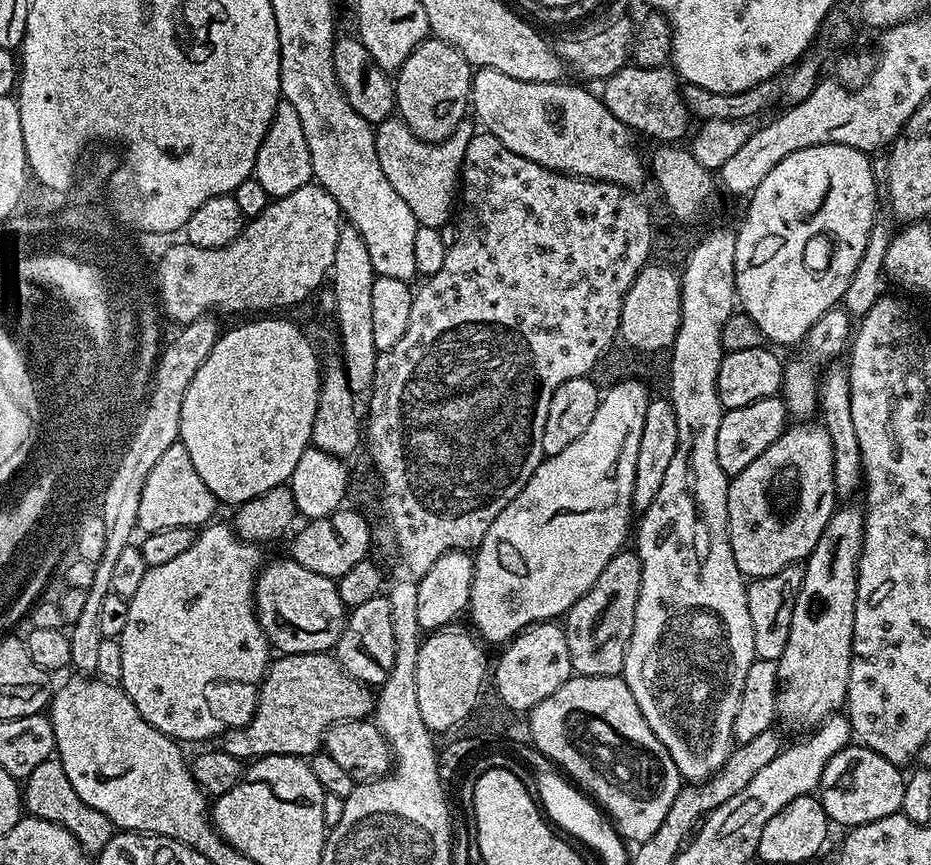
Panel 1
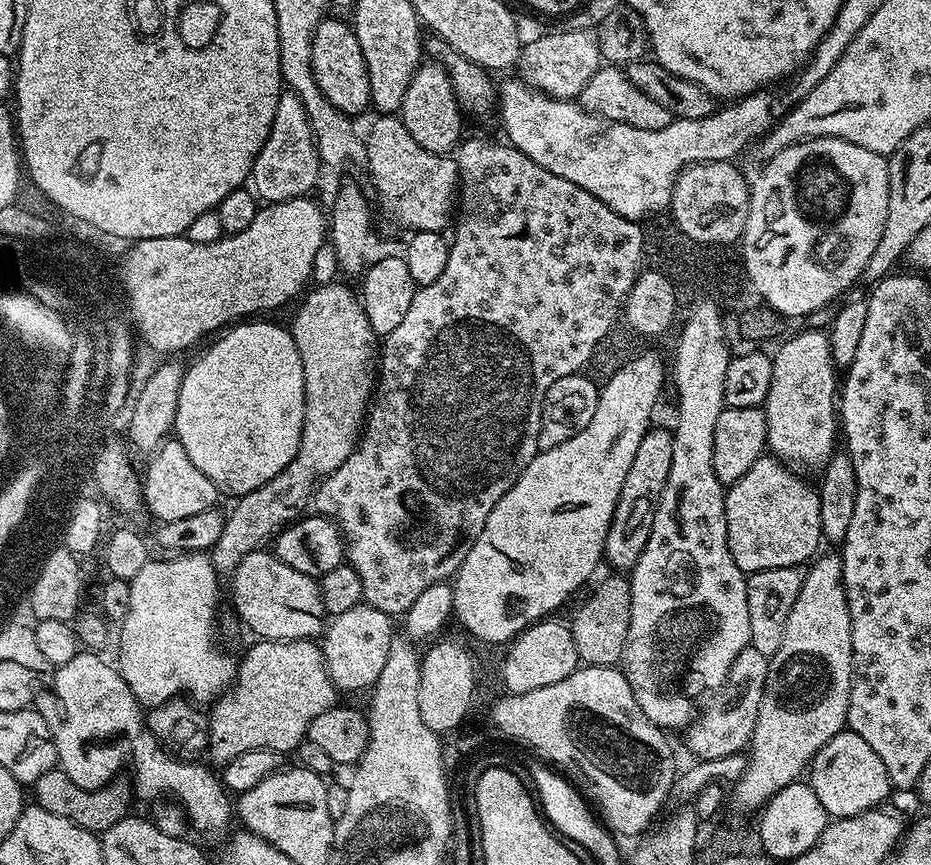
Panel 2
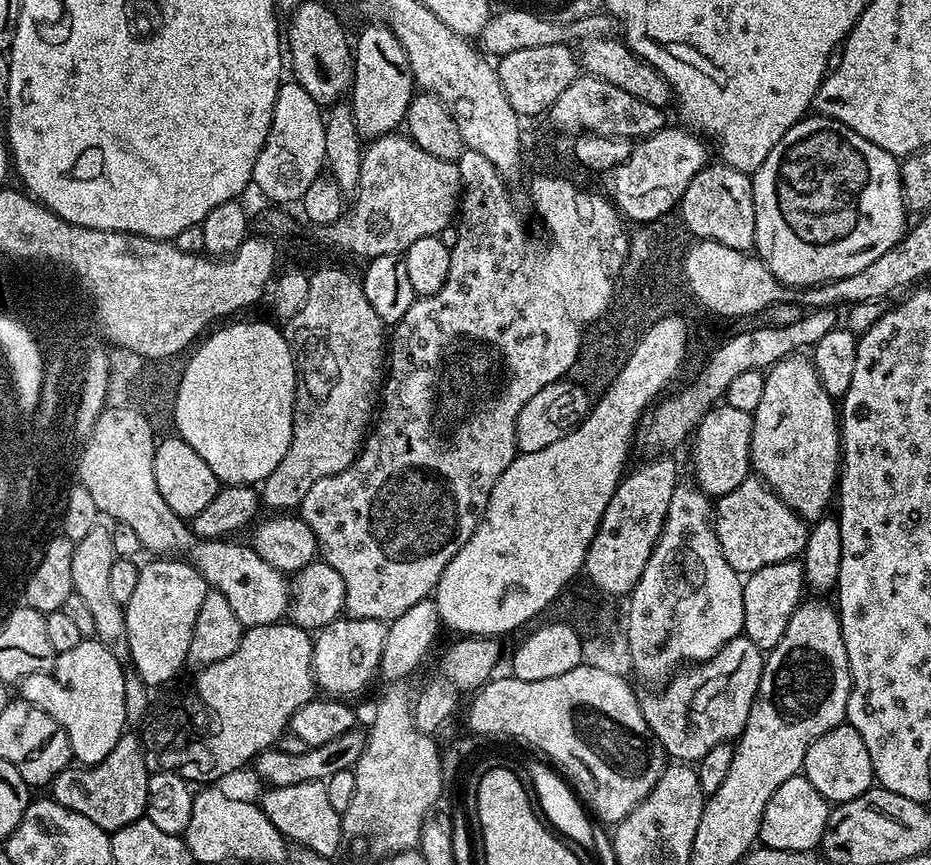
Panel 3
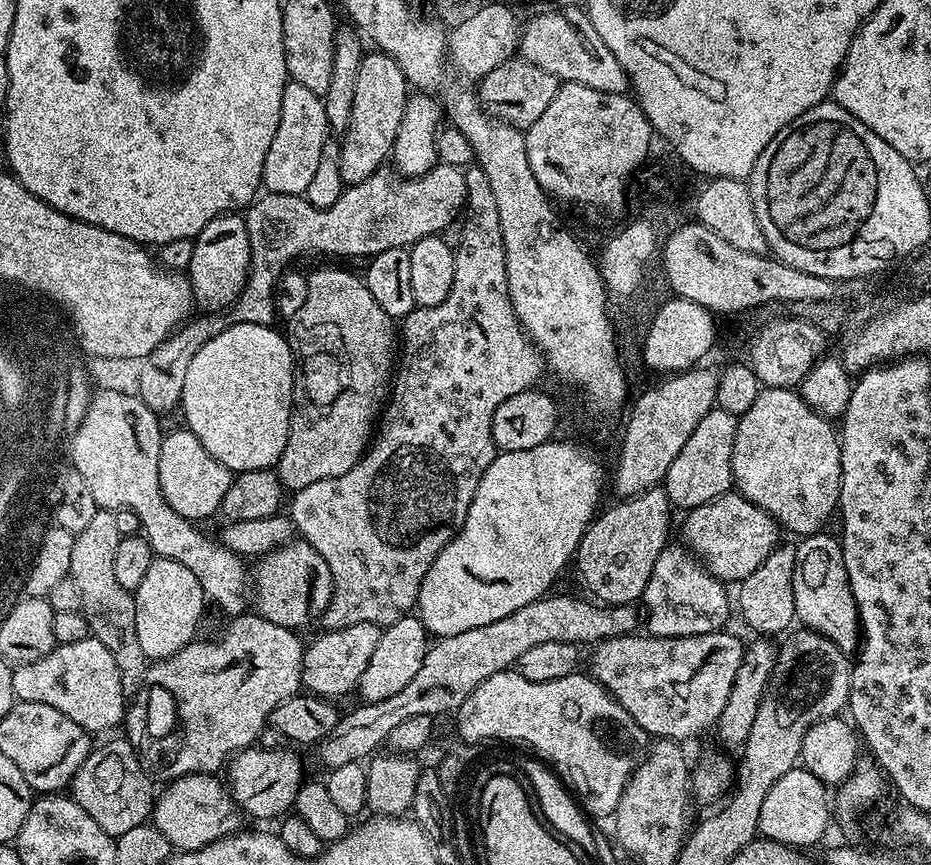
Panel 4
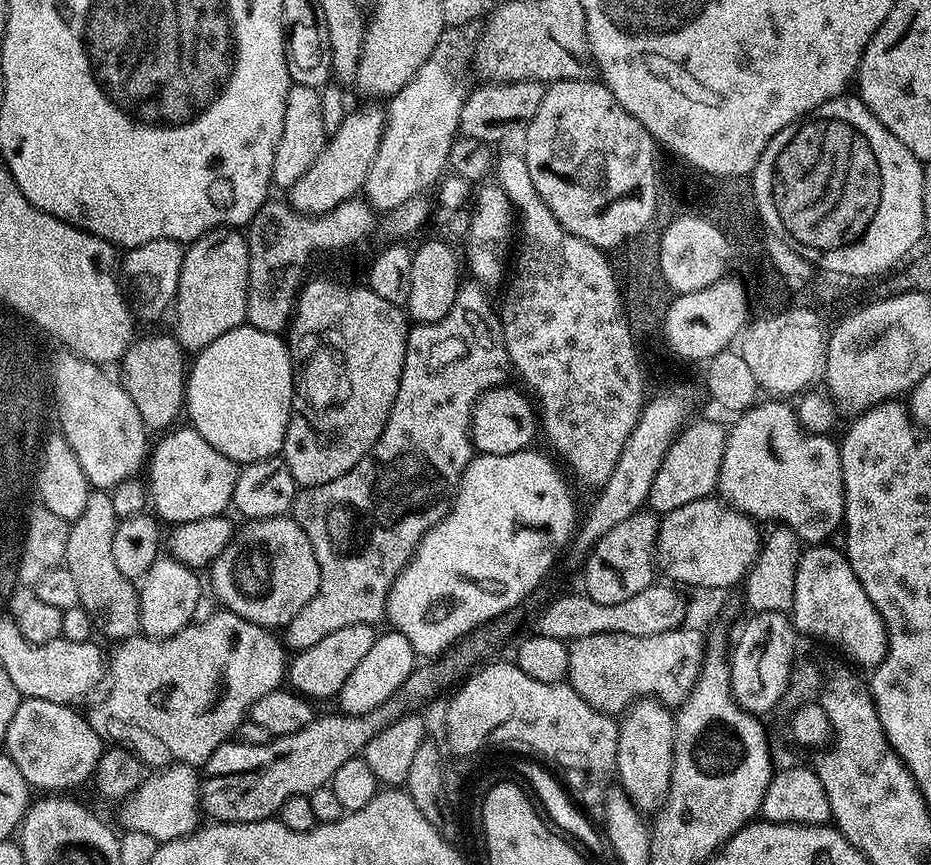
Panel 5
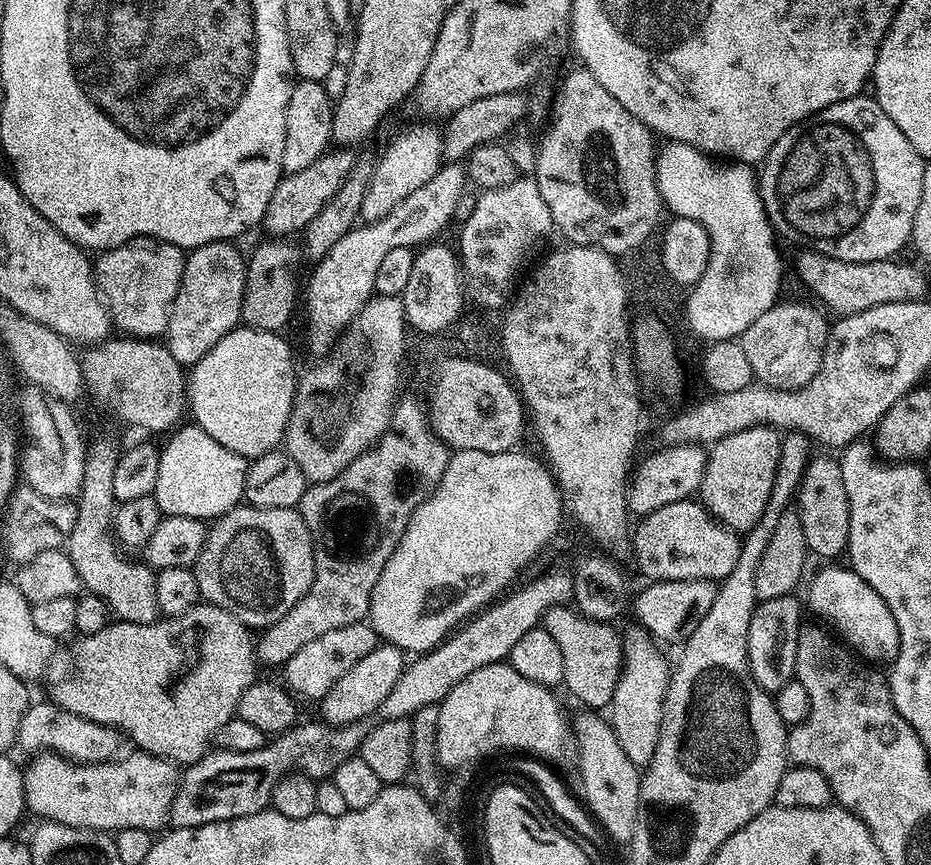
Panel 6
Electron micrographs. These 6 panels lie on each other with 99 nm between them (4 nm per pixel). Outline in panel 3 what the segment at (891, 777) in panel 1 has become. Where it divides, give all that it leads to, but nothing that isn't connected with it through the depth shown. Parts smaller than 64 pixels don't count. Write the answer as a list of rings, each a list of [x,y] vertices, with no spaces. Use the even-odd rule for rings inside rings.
[[[847,722],[834,726],[834,730],[826,730],[826,734],[819,736],[806,750],[802,775],[829,805],[835,806],[850,802],[850,798],[858,798],[858,794],[874,784],[870,750],[866,750],[862,734],[858,734],[858,730],[854,730],[854,726]]]

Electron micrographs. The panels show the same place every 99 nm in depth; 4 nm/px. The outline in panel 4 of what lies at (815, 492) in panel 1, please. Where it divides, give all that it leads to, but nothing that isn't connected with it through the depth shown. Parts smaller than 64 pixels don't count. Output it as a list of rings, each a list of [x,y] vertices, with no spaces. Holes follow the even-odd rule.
[[[735,490],[697,508],[687,509],[685,516],[688,517],[684,520],[683,543],[711,576],[725,582],[739,582],[754,574],[778,547],[775,518]]]

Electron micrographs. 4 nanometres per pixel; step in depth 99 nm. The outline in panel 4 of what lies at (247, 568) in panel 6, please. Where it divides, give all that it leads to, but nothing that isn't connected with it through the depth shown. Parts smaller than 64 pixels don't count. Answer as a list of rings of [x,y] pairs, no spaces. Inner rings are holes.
[[[296,538],[292,543],[259,557],[255,564],[250,572],[255,615],[293,630],[301,630],[311,620],[319,621],[323,617],[326,606],[330,606],[332,579],[330,566],[326,566],[322,554],[318,554],[314,546],[310,546],[303,538]]]

